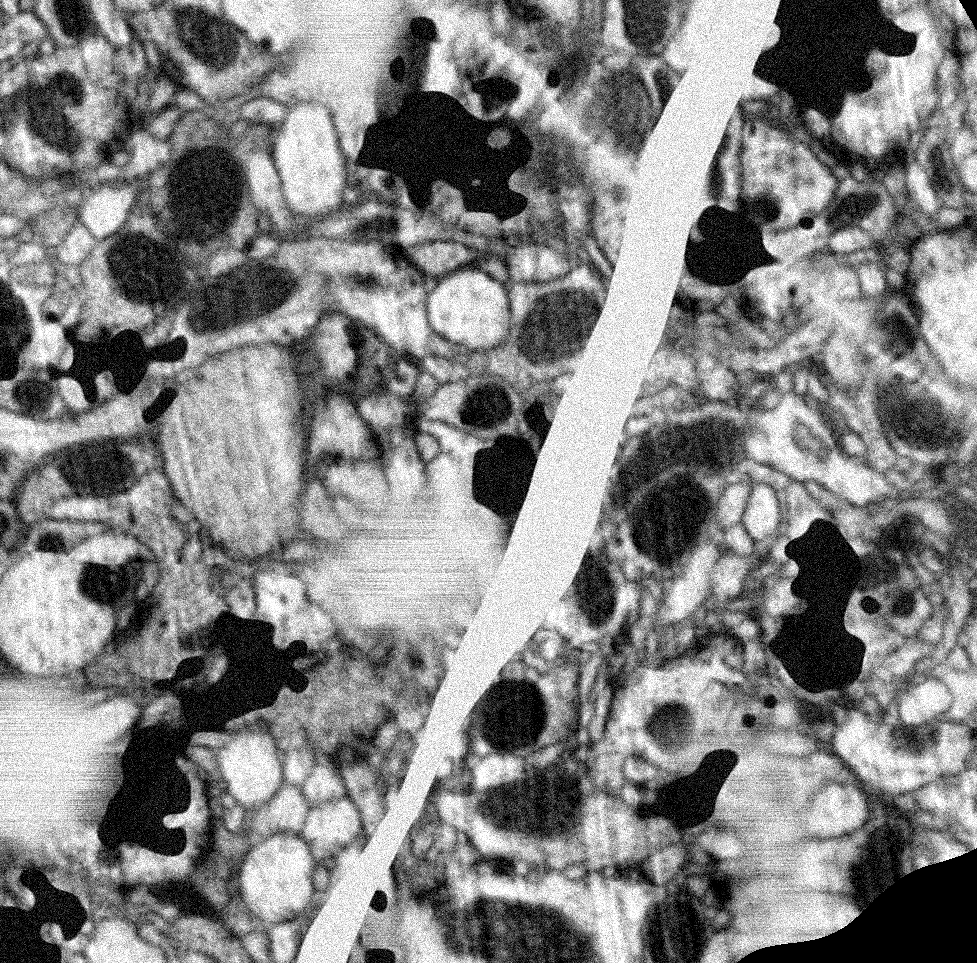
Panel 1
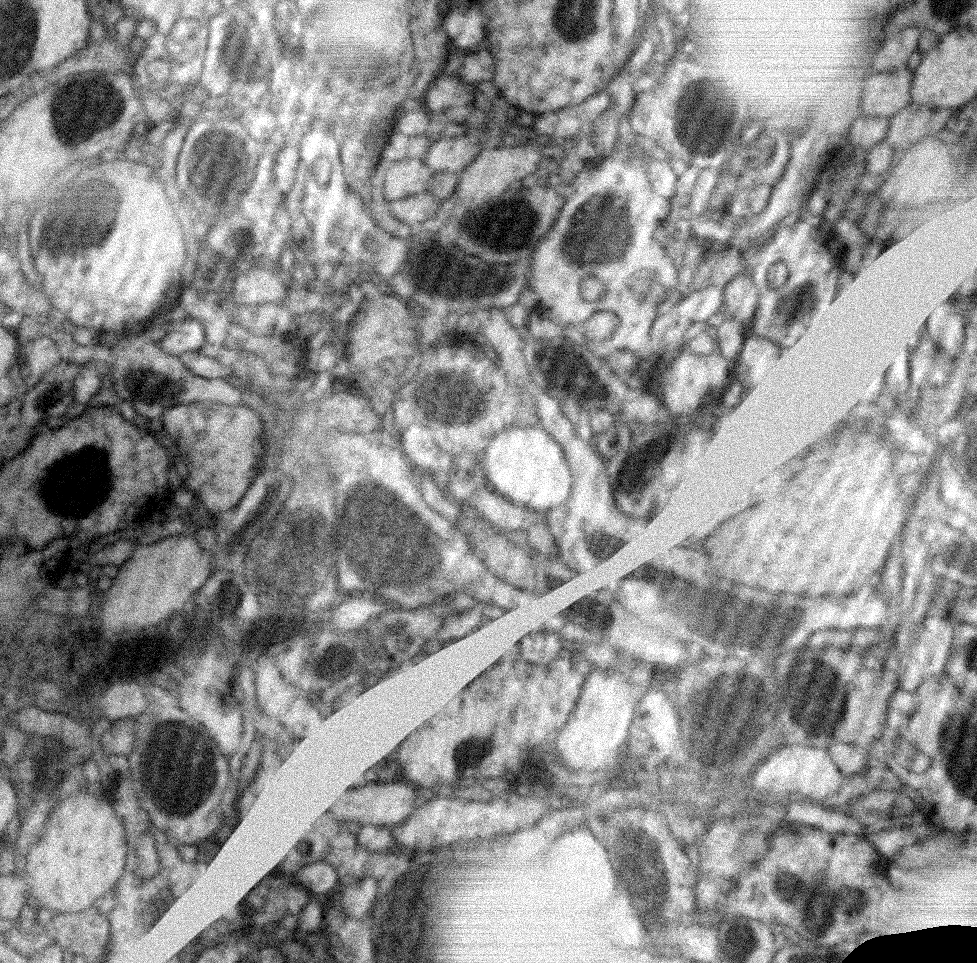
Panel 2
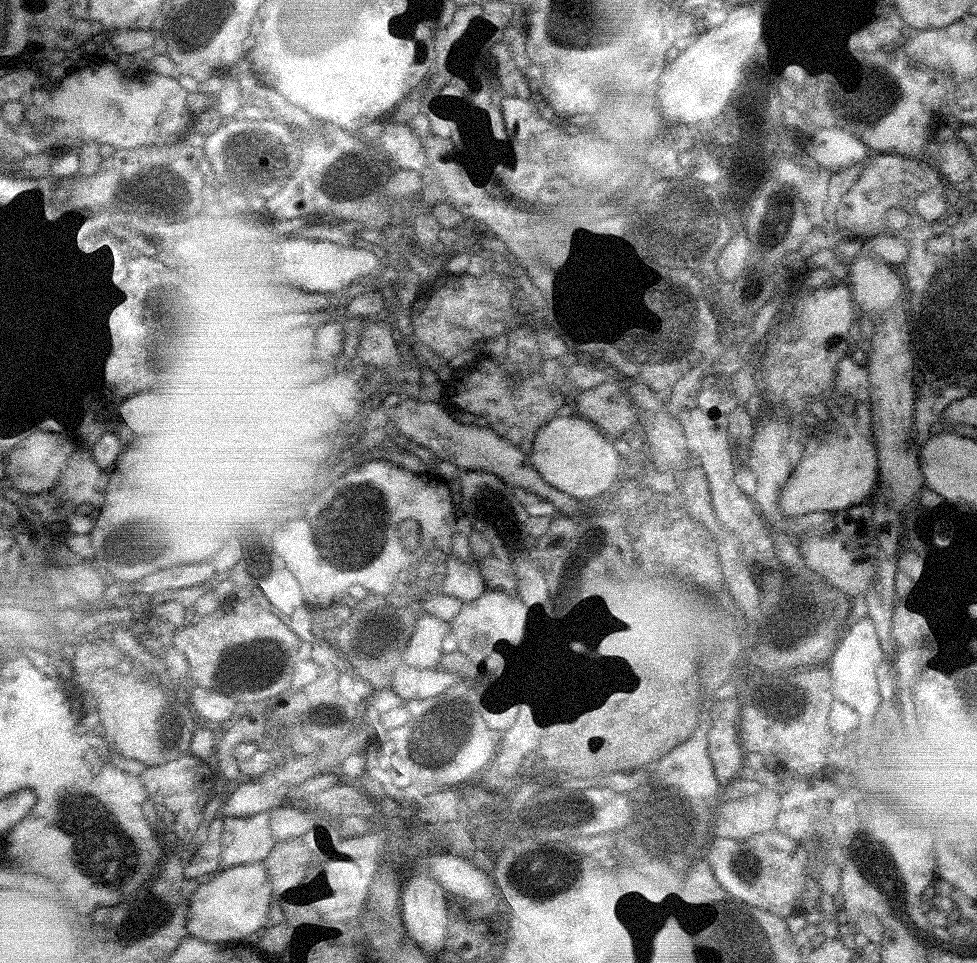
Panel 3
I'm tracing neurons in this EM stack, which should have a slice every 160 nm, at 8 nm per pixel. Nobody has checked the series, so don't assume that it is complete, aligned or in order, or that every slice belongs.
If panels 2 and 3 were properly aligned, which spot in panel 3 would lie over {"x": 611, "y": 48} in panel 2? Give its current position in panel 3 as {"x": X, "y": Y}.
{"x": 175, "y": 572}

